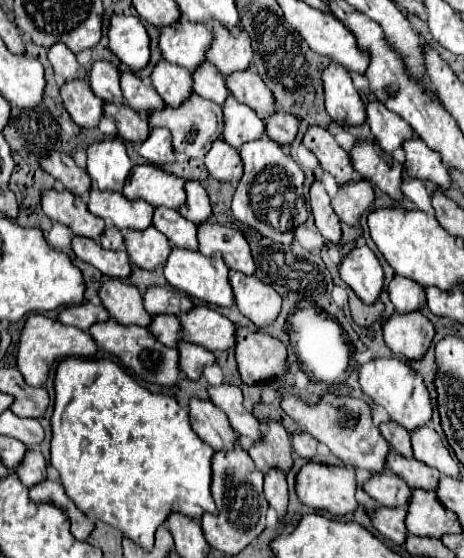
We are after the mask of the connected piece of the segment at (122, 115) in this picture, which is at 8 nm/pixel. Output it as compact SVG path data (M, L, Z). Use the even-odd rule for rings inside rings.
M110 101L104 103L104 117L110 117L122 139L128 139L132 143L140 143L146 139L146 135L150 133L148 129L148 119L142 117L140 113L136 113L134 109L130 109L130 105L122 103L122 105L114 105Z

